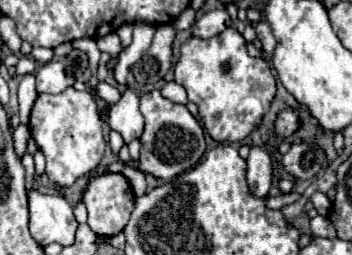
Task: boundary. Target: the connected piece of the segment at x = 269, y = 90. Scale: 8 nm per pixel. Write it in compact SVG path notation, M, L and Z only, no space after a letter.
M227 27L223 33L219 33L211 39L191 37L187 43L183 43L181 57L175 65L175 81L185 87L189 101L197 103L199 117L201 117L207 133L217 143L235 143L235 141L245 139L261 123L263 115L269 111L271 101L275 97L275 77L271 73L269 63L263 57L251 57L247 53L243 35L233 27Z

